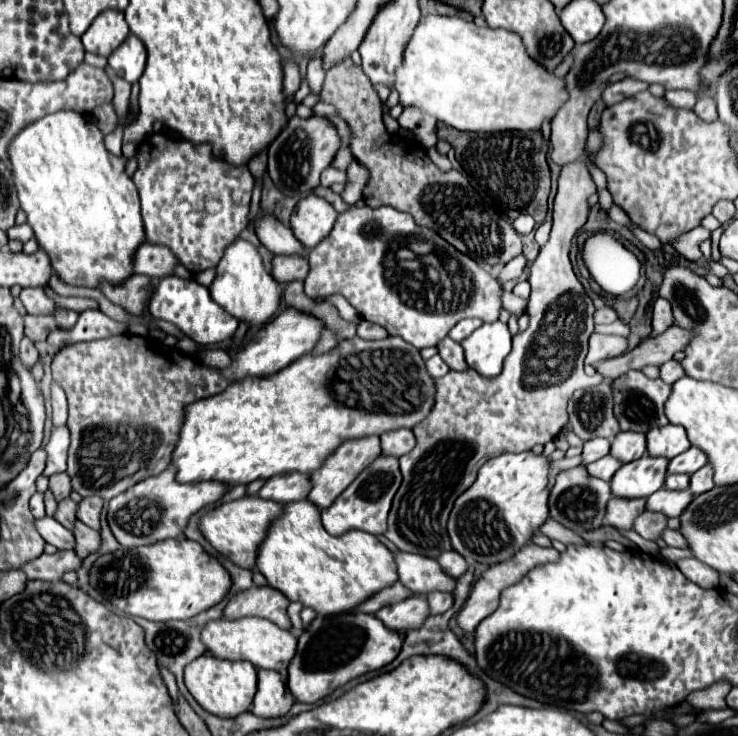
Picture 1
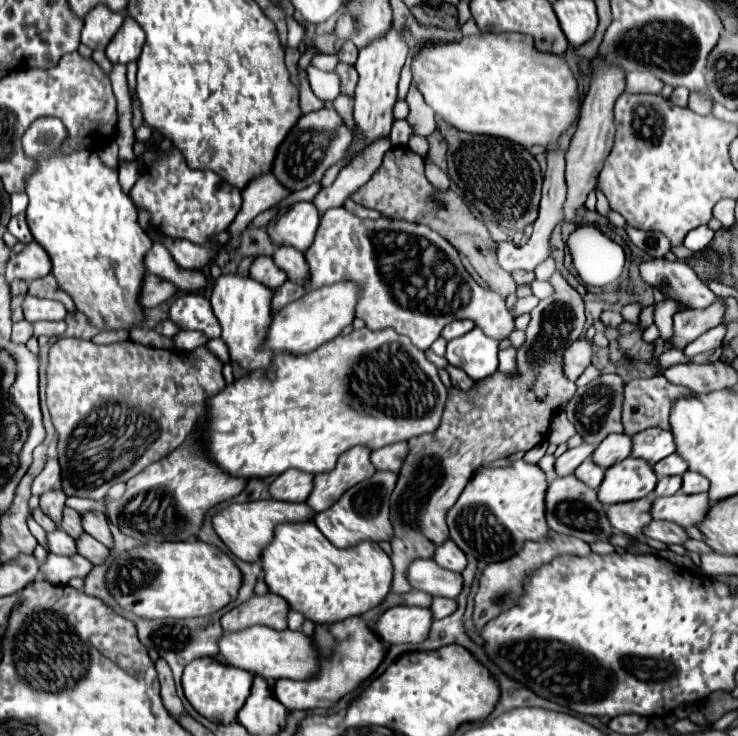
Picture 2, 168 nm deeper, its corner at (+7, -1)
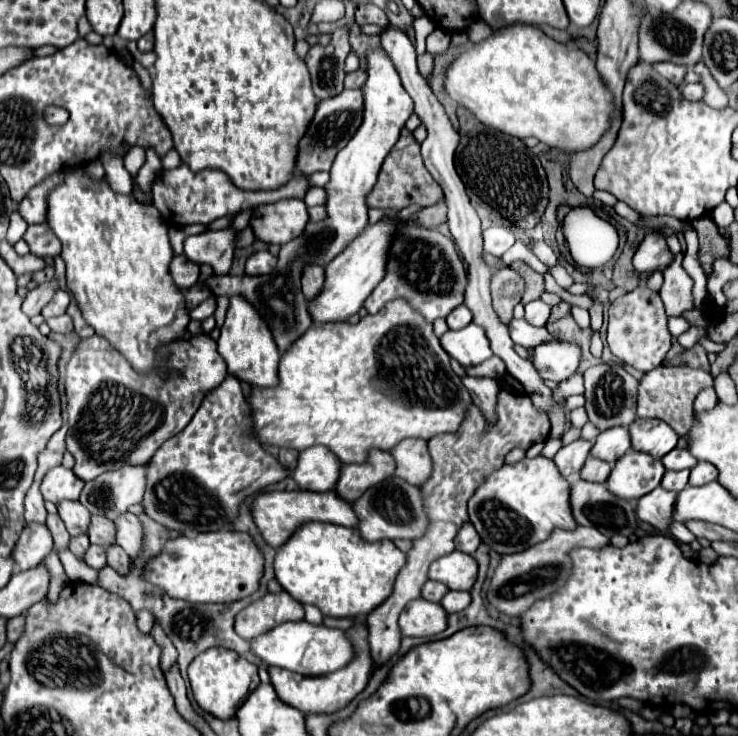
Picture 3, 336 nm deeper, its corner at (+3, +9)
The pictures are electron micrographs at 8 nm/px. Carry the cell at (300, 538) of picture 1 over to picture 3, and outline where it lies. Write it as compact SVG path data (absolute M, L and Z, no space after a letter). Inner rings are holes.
M308 522L300 526L294 536L278 548L274 572L280 586L294 596L300 604L314 604L320 608L324 616L332 618L356 618L360 614L370 614L378 608L394 590L396 574L402 570L406 562L406 554L396 548L392 540L366 542L356 534L356 528L340 526L340 524L324 524L324 522Z

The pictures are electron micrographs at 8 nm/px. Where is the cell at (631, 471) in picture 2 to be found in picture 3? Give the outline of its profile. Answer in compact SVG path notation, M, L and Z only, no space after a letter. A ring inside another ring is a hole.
M628 450L612 468L606 486L612 494L624 500L638 500L642 494L660 486L664 464L644 452Z

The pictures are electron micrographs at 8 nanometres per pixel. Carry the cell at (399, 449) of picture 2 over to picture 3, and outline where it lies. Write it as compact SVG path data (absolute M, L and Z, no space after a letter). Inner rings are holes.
M404 440L390 454L396 458L398 478L404 478L408 484L414 486L420 486L430 478L432 458L424 440Z

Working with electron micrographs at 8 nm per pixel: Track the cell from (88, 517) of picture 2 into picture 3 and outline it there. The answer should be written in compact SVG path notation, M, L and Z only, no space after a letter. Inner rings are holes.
M124 514L116 520L118 536L116 542L130 554L130 558L140 556L144 548L144 534L142 534L142 522L136 514Z

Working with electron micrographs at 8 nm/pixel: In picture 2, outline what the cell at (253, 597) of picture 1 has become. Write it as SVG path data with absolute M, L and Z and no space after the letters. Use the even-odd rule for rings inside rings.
M268 592L264 596L254 594L240 606L226 612L220 622L222 622L224 632L242 630L242 628L248 628L254 624L264 624L274 630L284 630L284 628L288 628L286 626L288 610L290 610L290 606L272 592Z

